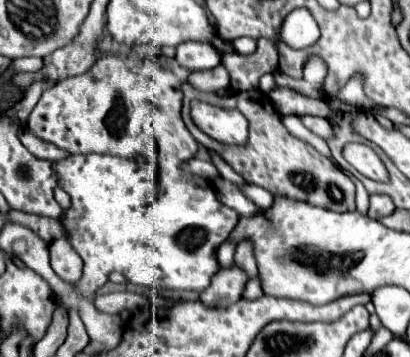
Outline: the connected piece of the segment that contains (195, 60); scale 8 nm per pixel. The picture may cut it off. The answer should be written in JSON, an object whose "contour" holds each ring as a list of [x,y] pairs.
{"contour":[[[186,41],[176,47],[176,61],[190,71],[212,69],[220,65],[220,53],[210,43]]]}

